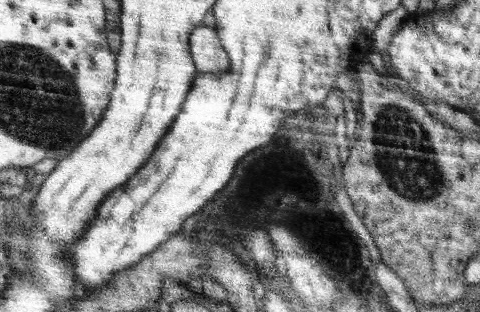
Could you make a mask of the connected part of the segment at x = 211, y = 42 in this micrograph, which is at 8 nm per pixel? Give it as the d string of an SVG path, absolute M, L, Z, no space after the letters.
M202 25L193 31L191 38L193 60L202 73L231 71L231 59L220 44L219 34Z

